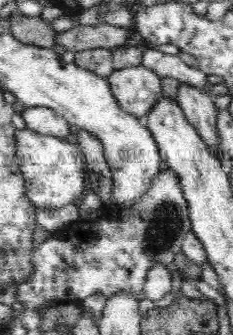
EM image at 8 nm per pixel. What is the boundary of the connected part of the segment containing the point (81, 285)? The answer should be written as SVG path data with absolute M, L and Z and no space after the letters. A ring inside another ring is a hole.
M165 167L154 178L152 187L137 199L129 210L129 216L123 220L109 219L108 216L96 218L87 225L82 224L80 230L70 234L56 234L35 245L32 250L34 272L26 282L17 287L16 300L28 311L38 311L40 315L56 302L72 302L79 306L92 294L103 294L106 299L118 292L131 292L137 300L144 300L144 282L152 266L161 264L168 266L175 262L176 254L181 252L181 244L191 230L189 208L185 199L178 175Z

